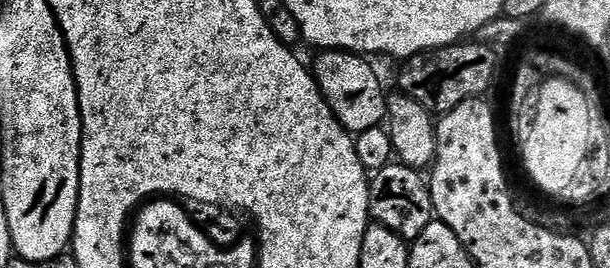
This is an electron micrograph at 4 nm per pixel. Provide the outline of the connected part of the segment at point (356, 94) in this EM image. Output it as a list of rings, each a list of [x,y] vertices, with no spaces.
[[[325,50],[318,56],[321,57],[317,65],[312,65],[311,71],[333,117],[350,134],[378,127],[386,119],[387,92],[381,89],[381,80],[376,70],[365,61],[368,59],[344,50]]]

